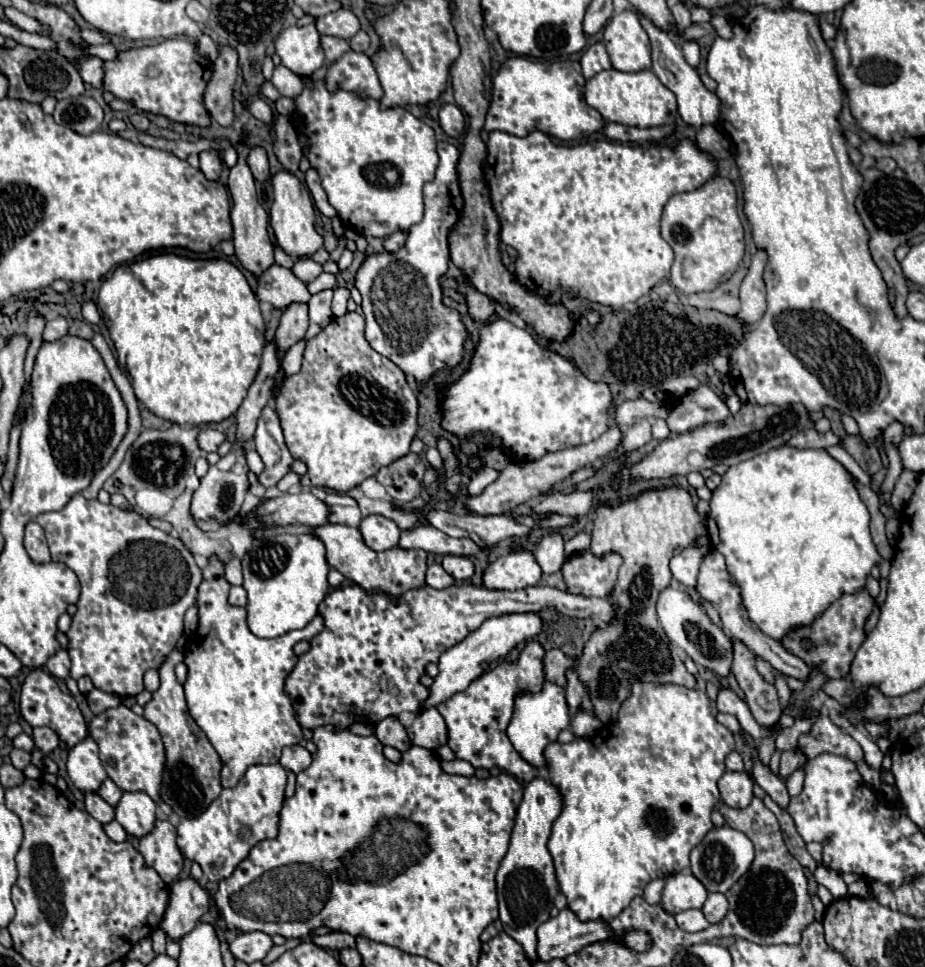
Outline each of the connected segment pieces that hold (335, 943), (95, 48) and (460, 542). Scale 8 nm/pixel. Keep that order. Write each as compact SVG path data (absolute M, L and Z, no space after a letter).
M328 932L324 936L312 934L310 940L320 946L320 948L330 948L330 950L342 950L342 948L354 948L354 936L346 932Z
M88 44L82 52L88 52L90 56L98 56L102 60L114 60L118 50L112 44Z
M416 526L412 530L404 530L404 538L400 542L402 548L422 548L432 554L456 554L456 556L474 556L480 552L480 546L470 538L450 538L444 532L432 526Z

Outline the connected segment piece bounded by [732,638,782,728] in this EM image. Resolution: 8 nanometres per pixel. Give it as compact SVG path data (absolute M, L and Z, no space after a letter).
M732 638L734 662L732 674L738 680L738 686L746 694L746 702L760 726L774 726L782 714L776 688L766 682L756 670L756 654L750 652L740 640Z

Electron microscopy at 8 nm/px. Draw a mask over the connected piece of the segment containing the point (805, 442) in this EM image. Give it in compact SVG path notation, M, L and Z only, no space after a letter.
M804 430L798 432L788 444L796 448L828 448L834 444L840 444L840 438L830 430L830 432L816 432L816 430Z

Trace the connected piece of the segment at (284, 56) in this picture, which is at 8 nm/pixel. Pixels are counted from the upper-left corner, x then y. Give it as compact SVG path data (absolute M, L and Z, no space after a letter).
M314 24L304 28L286 28L276 40L276 54L280 56L282 64L300 78L310 78L312 72L324 64L320 34Z

